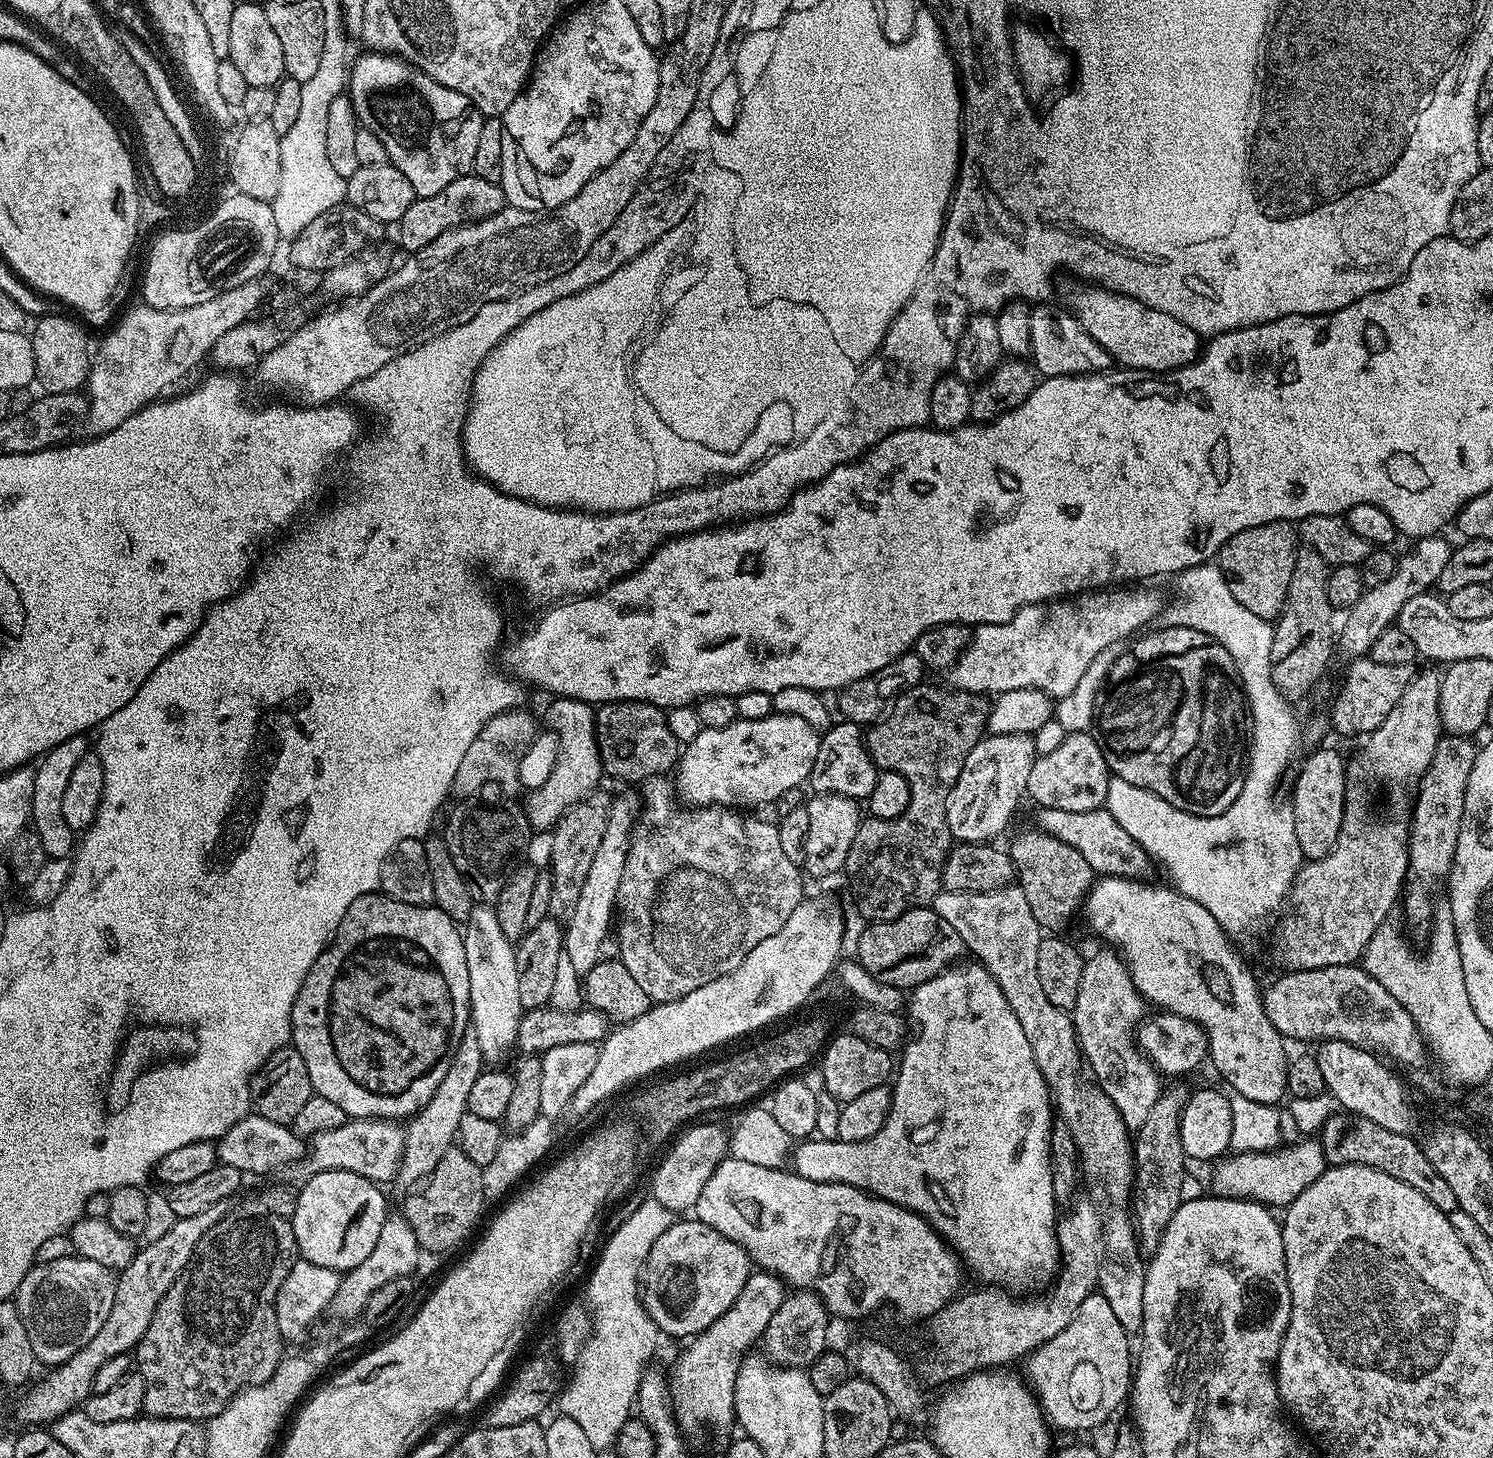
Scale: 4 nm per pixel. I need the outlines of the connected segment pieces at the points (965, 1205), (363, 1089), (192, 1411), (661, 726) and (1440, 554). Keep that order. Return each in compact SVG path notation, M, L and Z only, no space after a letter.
M971 962L971 963L972 963L972 964L964 964L964 963L961 963L961 964L960 964L960 965L959 965L959 966L953 966L953 967L951 967L951 968L948 968L948 969L946 969L946 970L945 970L945 971L944 971L944 972L939 972L939 973L938 973L938 974L937 974L937 976L935 976L935 977L934 977L934 978L930 978L930 982L922 982L922 983L921 983L921 984L920 984L920 985L919 985L919 986L918 986L918 987L916 987L916 988L914 988L914 989L911 989L911 992L910 992L910 996L912 996L912 1001L910 1001L910 1002L909 1002L909 1004L908 1004L908 1001L907 1001L907 1004L906 1004L906 1010L907 1010L907 1006L908 1006L908 1012L909 1012L909 1013L908 1013L908 1012L907 1012L907 1015L908 1015L908 1016L909 1016L909 1017L910 1017L910 1020L911 1020L911 1016L910 1016L910 1015L912 1015L912 1020L913 1020L913 1022L914 1022L914 1023L916 1023L916 1028L917 1028L917 1032L916 1032L916 1037L914 1037L914 1038L913 1038L913 1040L912 1040L912 1037L911 1037L911 1039L909 1039L909 1040L908 1040L908 1041L907 1041L907 1043L905 1043L905 1044L904 1044L904 1045L903 1045L903 1048L902 1048L902 1053L903 1053L903 1052L904 1052L904 1057L902 1057L902 1058L901 1058L901 1060L898 1060L898 1067L897 1067L897 1068L896 1068L896 1069L895 1069L895 1072L894 1072L894 1083L893 1083L893 1084L892 1084L892 1085L891 1085L891 1088L890 1088L890 1091L891 1091L891 1094L892 1094L892 1105L891 1105L891 1106L890 1106L890 1110L889 1110L889 1111L888 1111L888 1113L887 1113L887 1114L886 1114L886 1122L882 1122L882 1130L878 1130L878 1134L870 1134L870 1138L866 1138L866 1139L865 1139L865 1140L863 1140L863 1141L862 1141L862 1142L842 1142L842 1141L841 1141L841 1140L837 1140L837 1139L834 1139L834 1140L822 1140L822 1139L819 1139L819 1138L808 1138L808 1139L805 1139L805 1140L804 1140L804 1141L803 1141L803 1142L800 1142L800 1143L797 1143L797 1144L796 1144L796 1145L795 1145L795 1148L794 1148L794 1151L793 1151L793 1152L792 1152L792 1153L791 1153L791 1156L790 1156L790 1164L791 1164L791 1167L792 1167L792 1168L793 1168L793 1169L794 1169L794 1171L795 1171L795 1172L796 1172L796 1173L797 1173L797 1174L799 1174L799 1175L800 1175L800 1176L801 1176L801 1177L802 1177L802 1178L806 1178L806 1179L807 1179L807 1180L809 1180L809 1181L810 1181L810 1182L826 1182L826 1183L827 1183L827 1184L849 1184L849 1185L850 1185L850 1186L854 1186L854 1187L855 1187L855 1188L861 1188L861 1189L862 1189L862 1191L864 1191L864 1192L866 1192L866 1193L869 1193L869 1194L871 1194L871 1195L874 1195L874 1196L877 1196L877 1198L878 1198L878 1199L880 1199L880 1200L889 1200L889 1201L890 1201L890 1202L891 1202L891 1203L892 1203L892 1204L897 1204L897 1205L898 1205L898 1206L902 1206L902 1207L903 1207L903 1208L908 1208L908 1209L910 1209L910 1211L912 1211L912 1212L917 1212L917 1214L918 1214L918 1215L920 1215L920 1216L927 1216L927 1217L928 1217L928 1223L929 1223L929 1224L931 1224L931 1225L932 1225L932 1227L933 1227L933 1228L935 1228L935 1229L936 1229L936 1233L938 1233L938 1235L939 1235L939 1236L940 1236L940 1237L941 1237L941 1238L942 1238L942 1239L943 1239L943 1240L944 1240L944 1243L945 1243L945 1244L947 1244L947 1245L948 1245L948 1247L949 1247L949 1248L951 1248L951 1249L952 1249L952 1251L953 1251L953 1252L955 1252L955 1253L956 1253L956 1255L957 1255L957 1256L959 1256L959 1257L960 1257L960 1259L961 1259L961 1261L963 1261L963 1263L964 1263L964 1264L965 1264L965 1265L966 1265L966 1268L967 1268L967 1271L968 1271L968 1268L969 1268L969 1270L970 1270L970 1271L972 1271L972 1272L973 1272L973 1274L974 1274L974 1275L976 1275L976 1276L977 1276L977 1278L978 1278L978 1279L980 1279L980 1282L983 1282L983 1283L984 1283L984 1284L985 1284L985 1285L997 1285L997 1286L1007 1286L1007 1287L1008 1287L1008 1288L1009 1288L1009 1289L1012 1289L1012 1290L1016 1290L1016 1287L1018 1287L1018 1286L1019 1286L1019 1284L1028 1284L1028 1283L1030 1283L1030 1282L1031 1282L1031 1280L1034 1280L1034 1279L1036 1279L1036 1278L1037 1278L1037 1277L1038 1277L1038 1276L1044 1276L1044 1275L1046 1275L1046 1274L1048 1274L1048 1273L1050 1273L1050 1272L1052 1272L1052 1273L1055 1273L1055 1272L1056 1272L1056 1271L1057 1271L1057 1269L1059 1269L1059 1268L1060 1268L1060 1266L1061 1266L1061 1256L1060 1256L1060 1248L1059 1248L1059 1242L1058 1242L1058 1240L1057 1240L1057 1236L1056 1236L1056 1223L1057 1223L1057 1219L1058 1219L1058 1205L1057 1205L1057 1202L1056 1202L1056 1199L1055 1199L1055 1198L1054 1198L1054 1190L1053 1190L1053 1189L1052 1189L1052 1188L1051 1188L1051 1186L1052 1186L1052 1179L1051 1179L1051 1178L1050 1178L1050 1134L1051 1134L1051 1133L1052 1133L1052 1121L1053 1121L1053 1119L1054 1119L1054 1101L1053 1101L1053 1099L1052 1099L1052 1097L1051 1097L1051 1095L1050 1095L1050 1093L1049 1093L1049 1090L1048 1090L1048 1083L1046 1083L1046 1082L1045 1082L1045 1080L1044 1080L1044 1075L1043 1075L1043 1074L1042 1074L1042 1070L1038 1070L1038 1062L1034 1062L1034 1050L1033 1050L1033 1049L1032 1049L1032 1047L1031 1047L1031 1046L1030 1046L1030 1042L1026 1042L1026 1033L1024 1033L1024 1031L1022 1031L1022 1025L1020 1025L1020 1024L1019 1024L1019 1023L1018 1023L1018 1017L1016 1017L1016 1016L1015 1016L1015 1014L1014 1014L1014 1010L1010 1010L1010 1002L1006 1002L1006 998L1005 998L1005 997L1004 997L1004 995L1003 995L1003 994L1002 994L1002 990L1001 990L1001 989L1000 989L1000 987L999 987L999 986L998 986L998 982L997 982L997 981L996 981L996 980L995 980L995 978L993 978L993 976L991 976L991 974L989 974L989 973L988 973L988 972L987 972L987 970L985 970L985 969L984 969L984 966L983 966L983 964L981 964L981 963L979 963L979 962Z
M379 891L367 892L350 902L350 910L346 910L346 918L338 926L331 944L314 962L310 974L302 982L298 990L298 998L292 1007L291 1047L302 1054L302 1062L306 1062L306 1070L310 1074L312 1091L322 1098L330 1098L349 1116L379 1116L381 1120L399 1121L411 1118L430 1102L434 1090L438 1090L438 1082L446 1078L446 1070L450 1070L450 1062L454 1058L457 1046L462 1042L464 1033L470 1028L470 970L466 970L466 950L464 937L457 921L435 906L423 904L407 904L381 894Z
M272 1184L269 1188L264 1188L261 1192L246 1197L241 1204L233 1203L229 1207L228 1213L217 1224L210 1226L210 1230L206 1230L206 1234L202 1234L202 1238L196 1243L196 1249L190 1262L182 1270L179 1278L172 1283L170 1290L166 1290L162 1302L158 1302L158 1310L154 1310L154 1318L150 1318L150 1326L146 1326L146 1334L142 1334L142 1338L136 1343L134 1349L134 1368L139 1372L144 1383L143 1415L207 1422L213 1416L218 1415L244 1388L253 1384L266 1383L278 1370L280 1361L286 1356L286 1351L284 1351L286 1341L284 1335L280 1333L280 1327L276 1321L276 1299L286 1274L290 1274L293 1264L298 1259L294 1226L292 1225L295 1209L296 1192L293 1189L288 1189L284 1184Z
M612 700L599 705L596 714L596 745L600 748L600 767L605 773L617 776L620 780L643 782L651 776L663 776L677 767L682 755L682 743L674 736L668 725L665 709L657 704L647 704L645 700Z
M1443 535L1422 536L1415 541L1416 544L1403 557L1402 555L1396 561L1394 574L1382 582L1382 586L1374 586L1367 589L1358 598L1358 602L1352 608L1347 609L1344 625L1338 628L1338 648L1344 652L1349 652L1349 657L1360 658L1365 654L1371 653L1374 638L1382 634L1382 630L1393 627L1400 615L1402 606L1410 602L1418 594L1429 591L1439 581L1442 569L1446 567L1446 562L1450 562L1450 554L1453 545L1447 544L1443 540Z

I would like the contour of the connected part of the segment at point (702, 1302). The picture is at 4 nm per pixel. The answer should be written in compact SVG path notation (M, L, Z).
M695 1218L677 1219L650 1246L650 1254L642 1269L642 1299L649 1318L656 1323L657 1329L668 1336L697 1336L706 1326L718 1322L730 1306L734 1306L734 1298L742 1294L742 1286L746 1286L748 1276L754 1270L748 1252L726 1234L714 1230L714 1226L706 1226L706 1222Z

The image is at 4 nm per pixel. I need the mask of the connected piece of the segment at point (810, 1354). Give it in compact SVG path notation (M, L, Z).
M811 1290L789 1291L784 1297L782 1306L778 1306L778 1310L774 1310L774 1318L770 1318L770 1326L766 1326L762 1337L763 1355L767 1356L772 1363L781 1364L784 1368L807 1369L808 1365L814 1362L814 1358L818 1358L829 1347L828 1320L830 1321L828 1307L824 1305L817 1292Z

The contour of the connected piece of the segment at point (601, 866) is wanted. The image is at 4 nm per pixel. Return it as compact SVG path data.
M624 792L613 799L610 806L610 818L606 822L606 834L598 846L598 854L594 854L590 871L586 873L586 886L578 898L574 914L567 920L564 928L564 954L570 958L574 970L583 977L602 958L600 952L604 948L604 939L610 936L610 929L614 924L616 912L616 895L618 886L622 886L622 876L626 870L626 858L630 854L632 832L636 828L636 821L640 818L642 800L639 795Z

